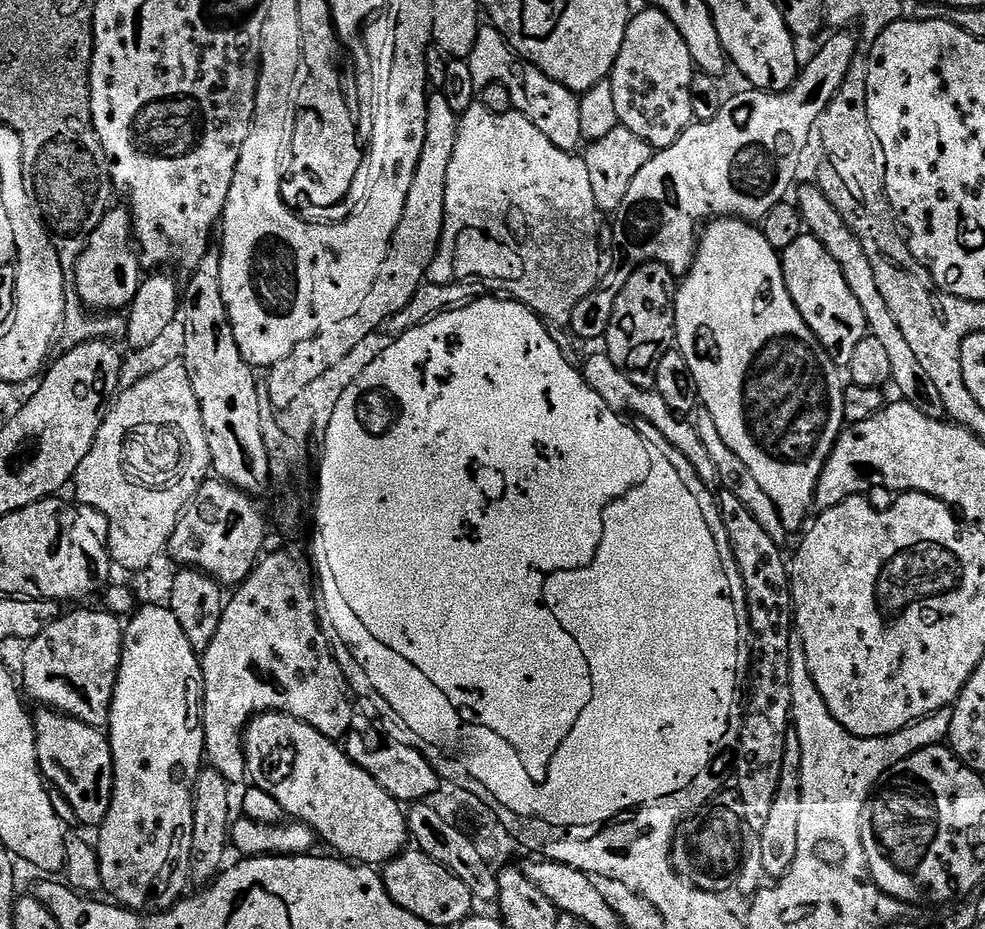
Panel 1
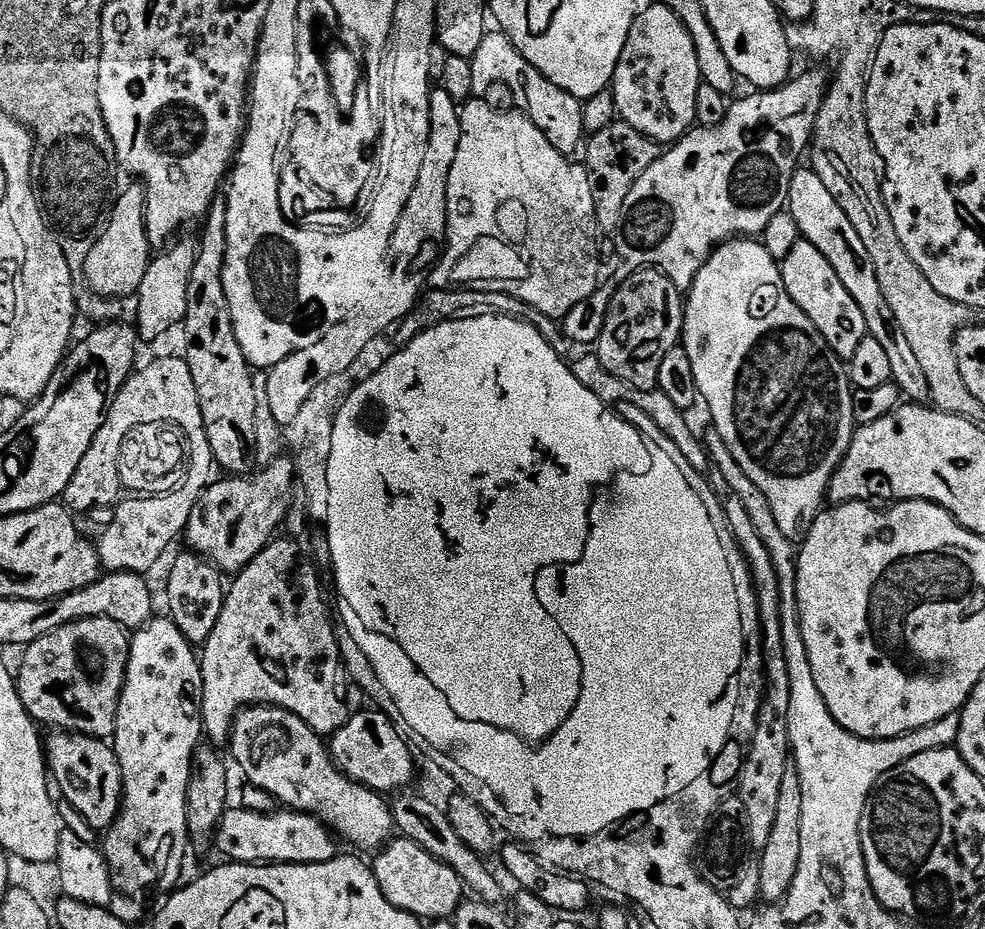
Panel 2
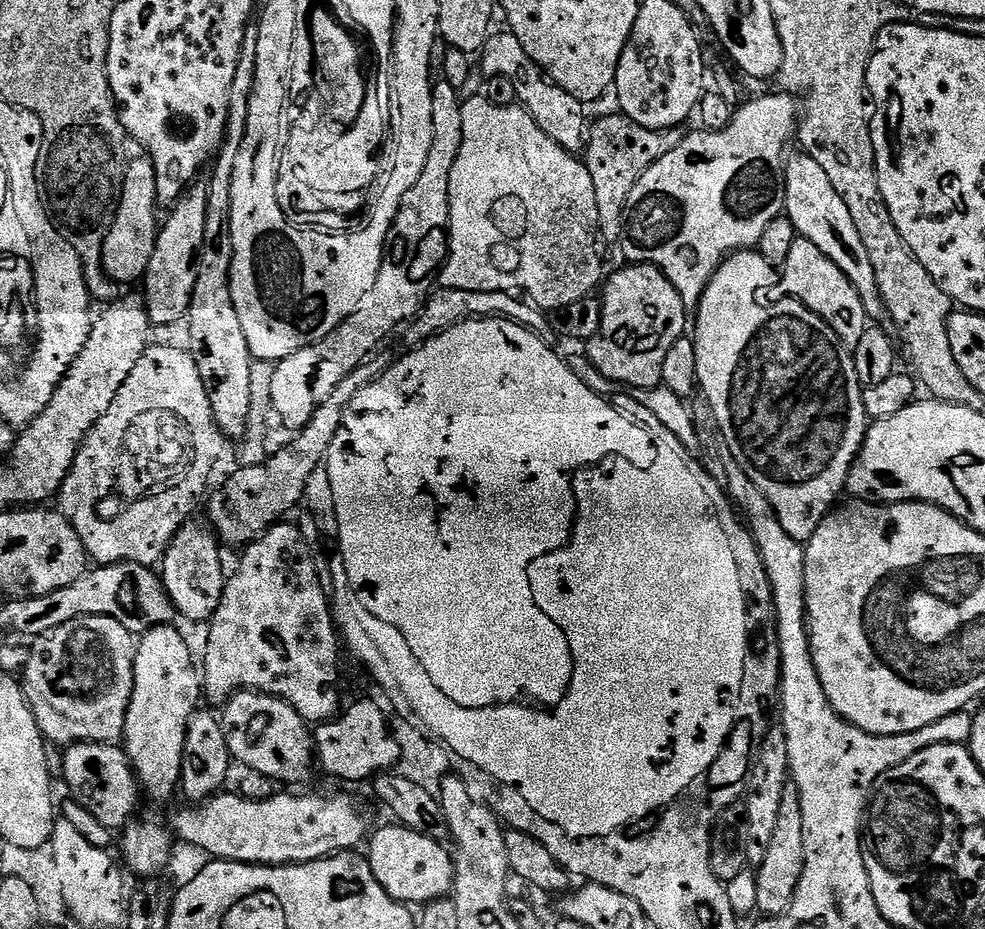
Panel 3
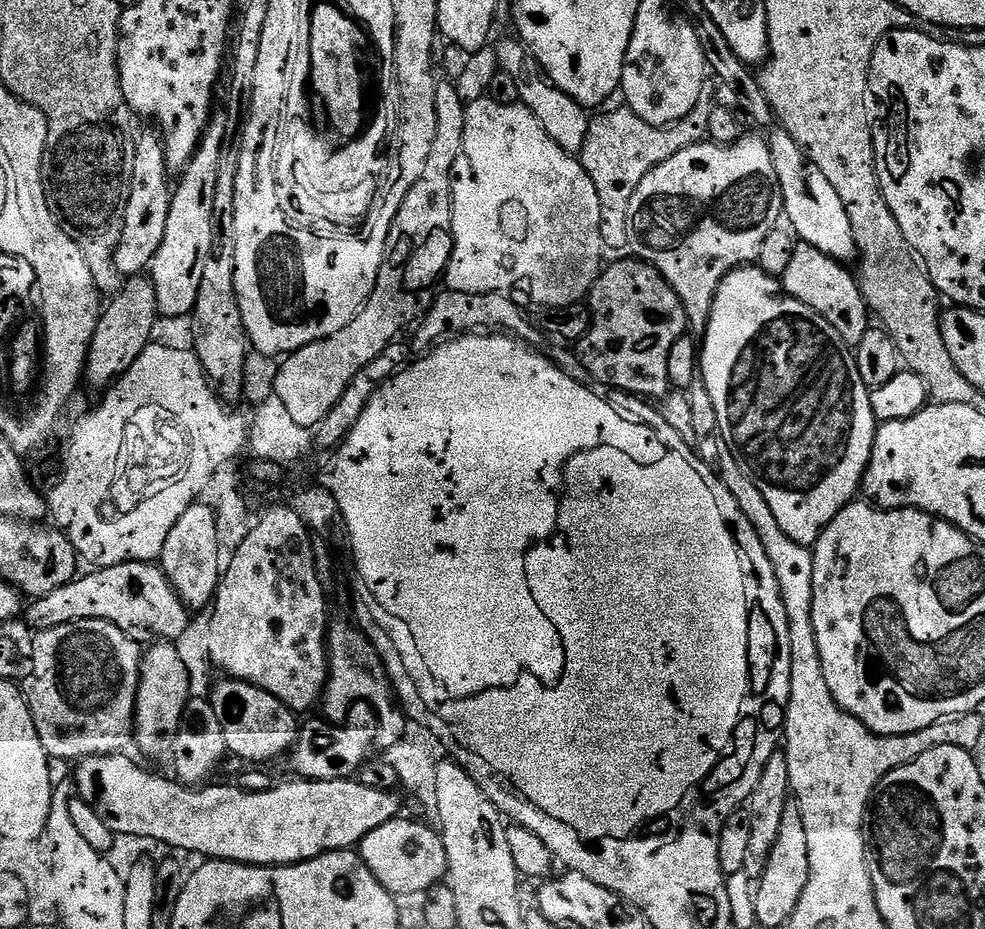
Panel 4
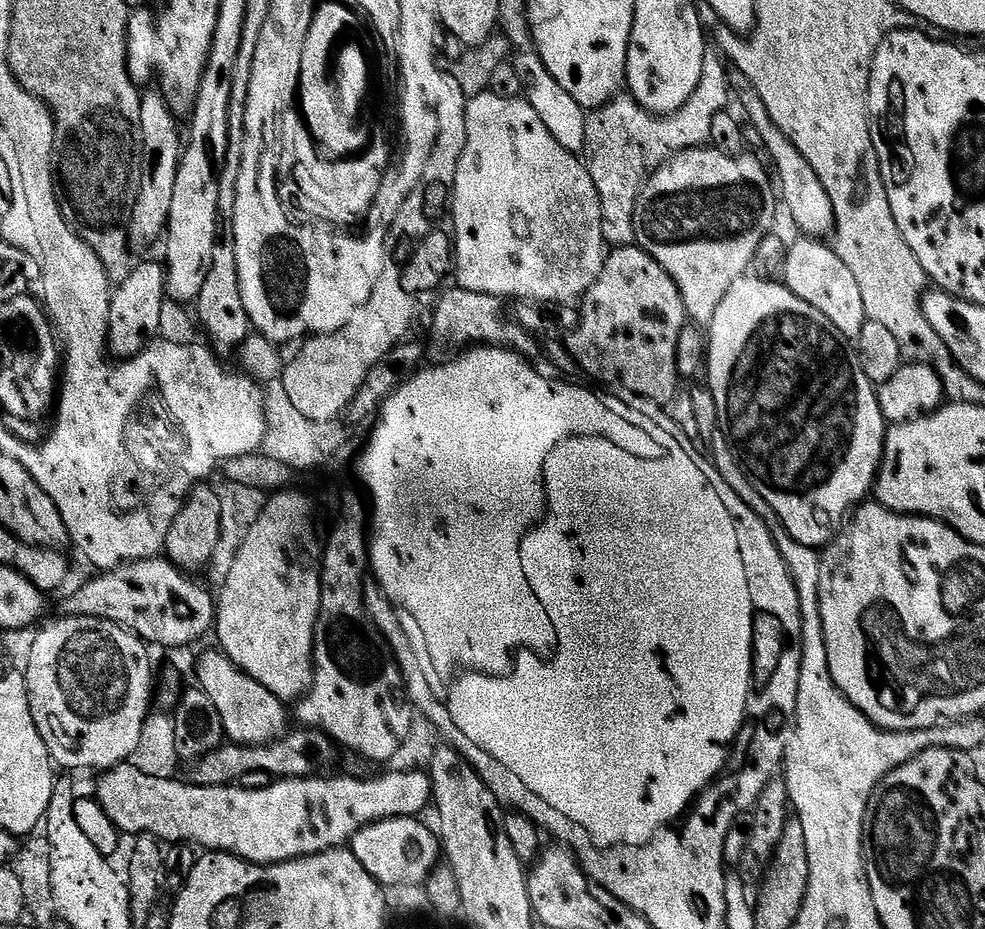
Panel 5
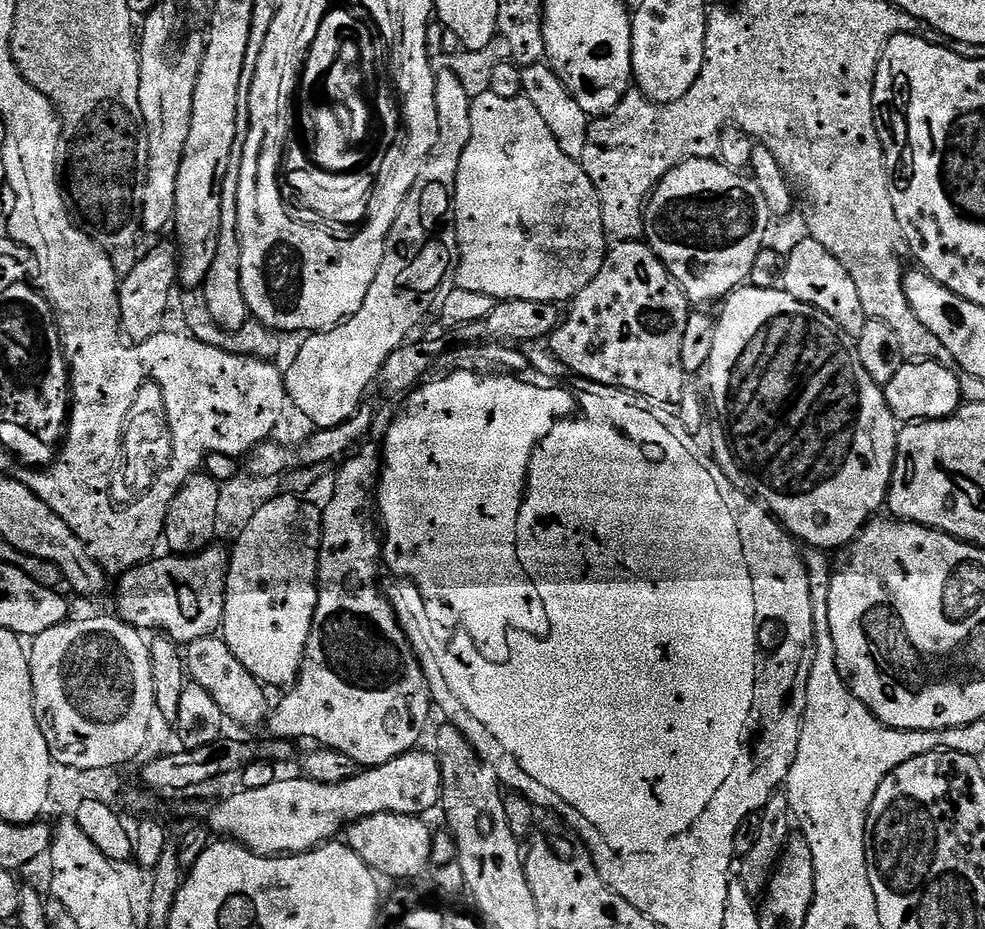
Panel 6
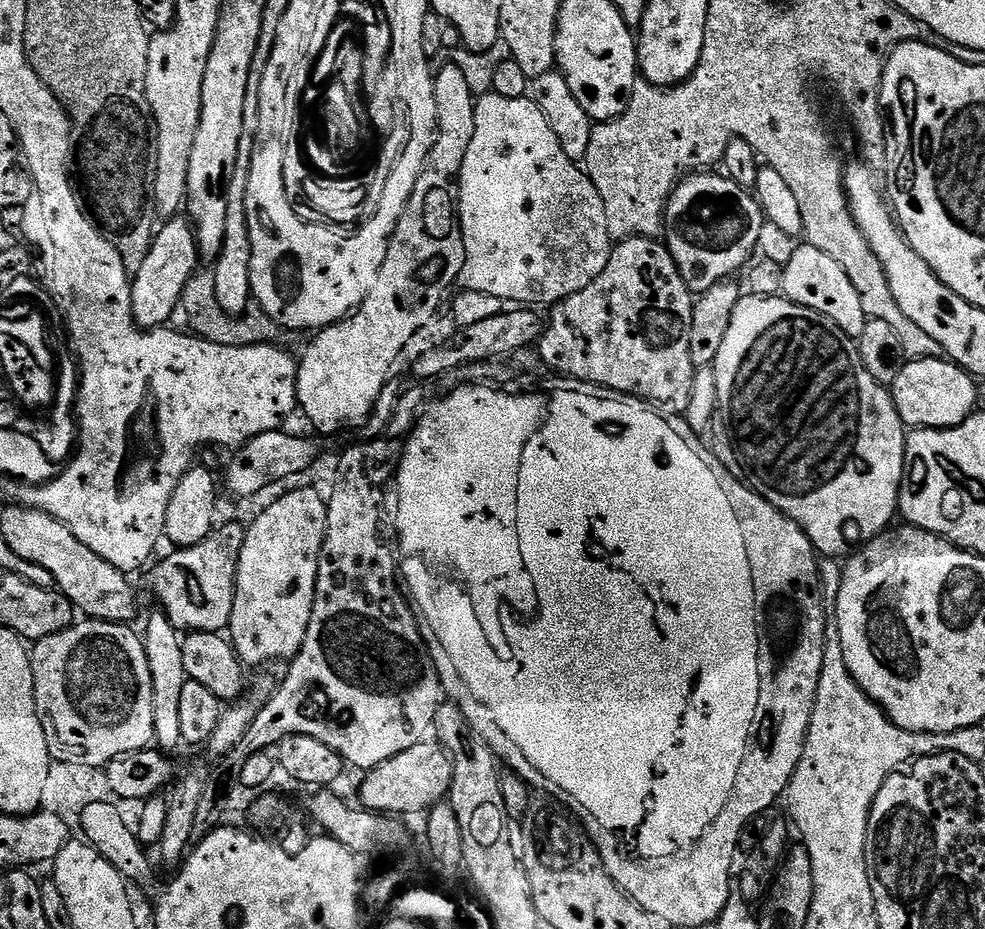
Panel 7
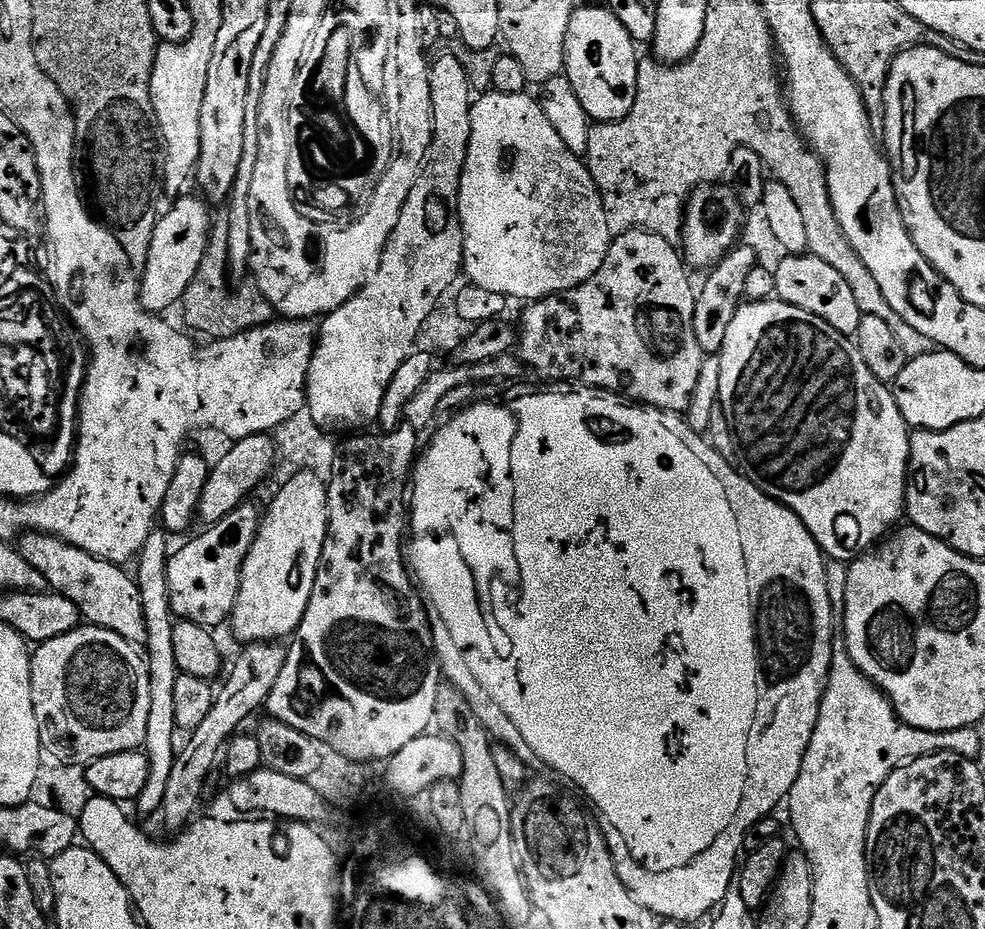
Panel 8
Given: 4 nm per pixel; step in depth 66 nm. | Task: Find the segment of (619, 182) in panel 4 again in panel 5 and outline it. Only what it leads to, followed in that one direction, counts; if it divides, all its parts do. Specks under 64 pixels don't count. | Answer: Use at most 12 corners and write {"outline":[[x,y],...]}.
{"outline":[[708,58],[693,96],[652,115],[629,94],[587,113],[582,159],[607,247],[667,160],[711,141],[729,73]]}

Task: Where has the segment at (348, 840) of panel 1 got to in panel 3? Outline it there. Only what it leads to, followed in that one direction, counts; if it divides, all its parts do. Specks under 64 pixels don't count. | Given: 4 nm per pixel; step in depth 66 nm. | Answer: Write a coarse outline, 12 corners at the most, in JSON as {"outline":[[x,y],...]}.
{"outline":[[237,690],[223,705],[237,765],[277,785],[314,768],[308,721],[284,700]]}

